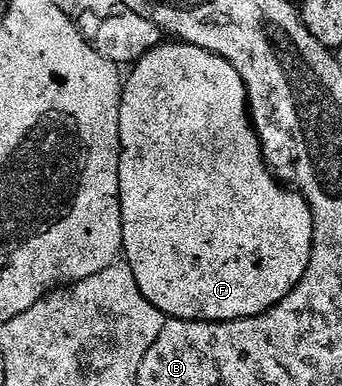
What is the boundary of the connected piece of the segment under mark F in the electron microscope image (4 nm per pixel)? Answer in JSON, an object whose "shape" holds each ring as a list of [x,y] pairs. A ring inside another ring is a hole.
{"shape":[[[159,44],[153,50],[142,55],[133,63],[134,71],[130,78],[125,79],[122,88],[122,103],[118,109],[118,187],[120,188],[120,204],[122,205],[122,254],[125,265],[130,267],[132,276],[140,288],[142,297],[148,300],[167,319],[179,318],[185,322],[225,322],[233,324],[237,318],[255,318],[257,314],[270,309],[271,306],[282,301],[293,291],[294,287],[301,283],[302,278],[310,269],[310,254],[313,251],[313,226],[306,226],[306,246],[302,246],[302,230],[294,230],[290,226],[290,218],[278,226],[274,222],[274,230],[270,230],[270,202],[250,202],[242,214],[246,214],[246,226],[242,226],[242,238],[238,238],[238,198],[234,198],[234,190],[230,186],[238,186],[238,182],[230,182],[230,178],[222,178],[222,154],[264,154],[260,147],[260,140],[254,132],[253,125],[238,126],[238,134],[242,138],[222,138],[222,122],[252,122],[250,111],[247,110],[218,110],[218,106],[248,106],[246,97],[246,85],[241,76],[232,68],[230,62],[226,62],[217,54],[209,54],[198,46],[185,44]],[[190,246],[198,246],[198,262],[190,262]]]}

